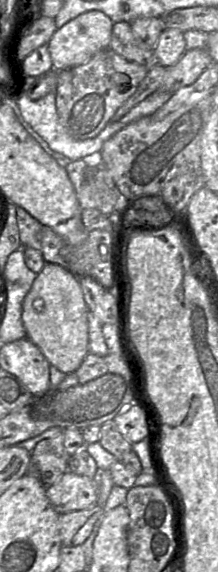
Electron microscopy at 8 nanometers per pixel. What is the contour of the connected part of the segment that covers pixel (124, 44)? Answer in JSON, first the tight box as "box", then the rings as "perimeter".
{"box":[109,22,157,70],"perimeter":[[[128,22],[113,24],[109,48],[124,59],[143,65],[148,70],[157,64],[153,49],[142,48],[138,45]]]}

